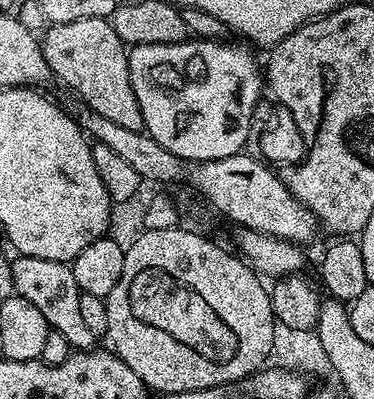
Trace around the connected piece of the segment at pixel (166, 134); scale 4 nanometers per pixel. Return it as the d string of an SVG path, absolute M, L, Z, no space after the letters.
M260 67L249 72L249 88L241 84L241 76L225 76L225 84L217 84L217 88L209 88L205 80L201 80L201 72L193 76L193 84L201 84L201 88L177 88L177 100L173 100L173 92L157 92L153 100L139 100L139 110L143 114L144 131L159 146L166 148L173 156L183 161L218 160L238 155L249 143L249 123L253 117L253 107L262 99Z

